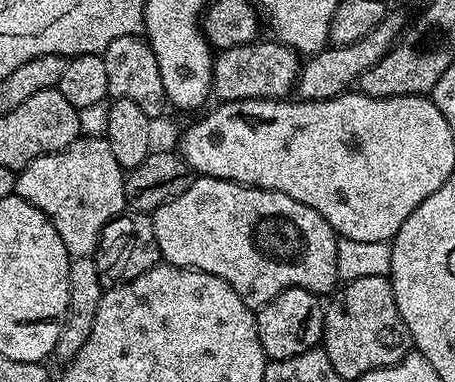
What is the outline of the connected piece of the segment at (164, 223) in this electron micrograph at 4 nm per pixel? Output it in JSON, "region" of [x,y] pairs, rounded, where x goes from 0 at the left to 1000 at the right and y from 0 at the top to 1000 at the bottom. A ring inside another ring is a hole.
{"region":[[[464,461],[420,469],[418,492],[334,560],[343,634],[354,678],[391,702],[431,702],[455,712],[510,749],[519,770],[554,809],[569,809],[607,770],[635,754],[666,754],[692,770],[725,770],[745,741],[738,707],[738,654],[745,620],[677,539],[633,518],[633,508],[549,492],[508,471],[477,471]]]}

